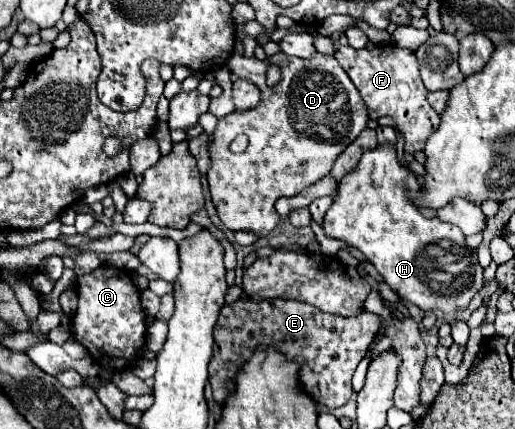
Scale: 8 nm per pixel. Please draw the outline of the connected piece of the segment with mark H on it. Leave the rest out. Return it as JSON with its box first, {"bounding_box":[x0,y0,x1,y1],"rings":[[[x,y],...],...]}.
{"bounding_box":[324,143,482,313],"rings":[[[382,143],[376,149],[370,149],[362,155],[358,167],[344,175],[338,183],[338,191],[334,195],[334,203],[326,211],[324,231],[332,239],[340,239],[350,243],[378,269],[388,287],[400,295],[404,301],[414,303],[416,307],[430,311],[440,309],[444,313],[454,313],[458,309],[468,307],[472,297],[482,289],[482,267],[478,263],[476,251],[470,249],[464,241],[464,233],[440,219],[426,219],[406,197],[406,191],[418,191],[418,179],[414,173],[400,165],[396,157],[396,147],[392,143]]]}

